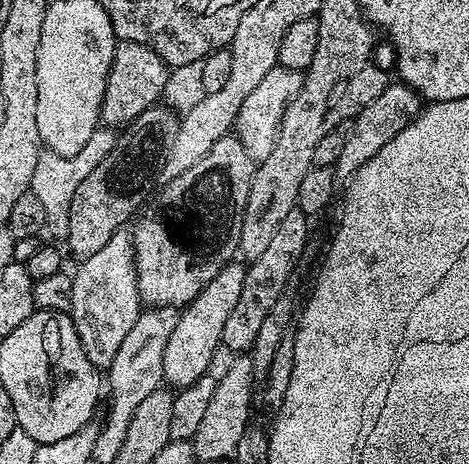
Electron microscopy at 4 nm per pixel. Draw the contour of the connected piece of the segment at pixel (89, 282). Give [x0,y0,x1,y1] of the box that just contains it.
[71,228,143,368]

